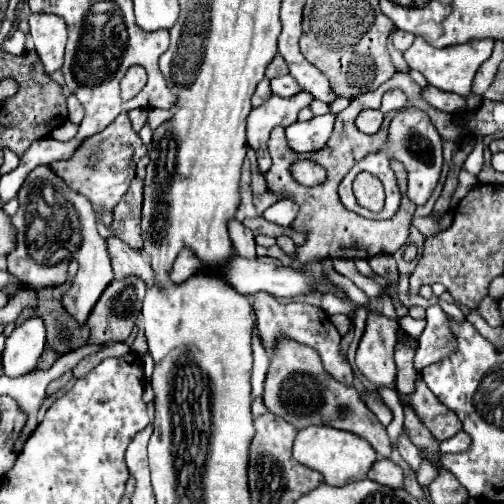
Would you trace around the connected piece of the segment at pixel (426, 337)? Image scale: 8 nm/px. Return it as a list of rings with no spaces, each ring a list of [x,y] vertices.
[[[432,304],[426,310],[426,330],[420,336],[420,348],[414,358],[416,370],[426,368],[432,362],[438,362],[446,356],[450,356],[456,350],[456,338],[450,336],[448,328],[448,316],[438,304]]]

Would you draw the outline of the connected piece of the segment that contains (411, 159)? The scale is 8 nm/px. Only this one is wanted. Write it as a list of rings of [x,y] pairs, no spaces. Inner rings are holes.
[[[402,108],[390,122],[388,128],[388,136],[384,142],[384,148],[376,150],[376,154],[368,154],[366,158],[362,158],[352,170],[362,172],[370,172],[374,176],[380,178],[380,182],[384,184],[386,190],[386,204],[384,210],[378,212],[374,218],[392,218],[400,206],[400,192],[398,192],[398,184],[390,182],[390,158],[396,158],[404,164],[406,172],[408,172],[408,198],[416,204],[422,206],[428,202],[430,194],[432,194],[432,186],[438,184],[440,178],[440,170],[442,170],[442,140],[440,134],[436,132],[436,128],[432,126],[430,118],[426,112],[418,110],[418,108]]]

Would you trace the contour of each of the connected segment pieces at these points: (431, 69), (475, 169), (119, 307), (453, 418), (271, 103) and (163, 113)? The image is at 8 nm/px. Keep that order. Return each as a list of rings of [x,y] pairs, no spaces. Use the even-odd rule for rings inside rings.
[[[416,38],[414,44],[404,52],[404,60],[406,60],[408,68],[422,72],[430,86],[434,86],[438,90],[444,90],[444,92],[456,92],[456,94],[464,96],[468,100],[468,112],[476,112],[476,108],[482,102],[482,96],[472,94],[474,74],[478,72],[482,62],[486,62],[490,58],[492,50],[494,50],[492,40],[472,40],[472,42],[464,42],[464,44],[448,46],[448,48],[440,50],[440,48],[434,48],[430,44],[426,44],[422,38]]]
[[[476,138],[476,142],[474,145],[474,152],[468,156],[468,160],[464,162],[464,166],[466,166],[466,170],[470,172],[470,174],[478,174],[480,172],[480,168],[484,165],[484,145],[482,144],[483,138]]]
[[[126,278],[122,282],[112,282],[106,292],[100,296],[100,300],[96,302],[94,310],[90,312],[90,320],[88,320],[88,328],[90,328],[90,338],[88,344],[110,344],[110,342],[124,342],[132,328],[134,322],[140,314],[142,308],[142,298],[144,298],[146,286],[144,282],[140,282],[138,278]]]
[[[416,380],[416,392],[412,396],[402,396],[414,408],[424,426],[432,432],[432,436],[440,440],[452,438],[462,430],[462,424],[454,412],[450,412],[424,384],[424,380]]]
[[[300,92],[292,98],[280,98],[276,94],[272,94],[260,108],[254,108],[248,116],[248,144],[254,148],[256,158],[258,158],[258,170],[262,170],[262,174],[268,172],[270,168],[270,154],[266,148],[268,136],[272,132],[272,128],[276,128],[278,124],[294,124],[298,118],[298,112],[304,106],[310,106],[314,98],[308,92]]]
[[[150,110],[150,114],[148,114],[148,126],[152,130],[158,128],[160,124],[168,122],[168,120],[172,120],[172,112],[170,110]]]

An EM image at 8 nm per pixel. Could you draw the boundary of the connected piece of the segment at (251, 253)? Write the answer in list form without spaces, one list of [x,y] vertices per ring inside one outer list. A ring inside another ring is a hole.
[[[232,218],[228,222],[228,232],[230,232],[230,240],[234,246],[234,252],[244,256],[244,258],[256,258],[256,242],[254,242],[254,234],[236,218]]]

